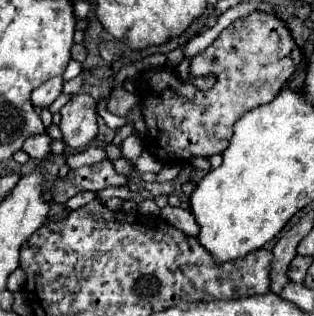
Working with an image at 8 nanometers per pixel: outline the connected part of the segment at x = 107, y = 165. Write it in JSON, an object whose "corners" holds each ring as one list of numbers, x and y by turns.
{"corners":[[106,158,98,164,70,170,70,174,64,180,58,180,52,186,50,194,52,194,54,202,68,202,72,196,76,196,78,192,84,192,84,190,98,192,108,186,126,186,126,184,128,184,128,178,118,174,114,170,114,164]]}

